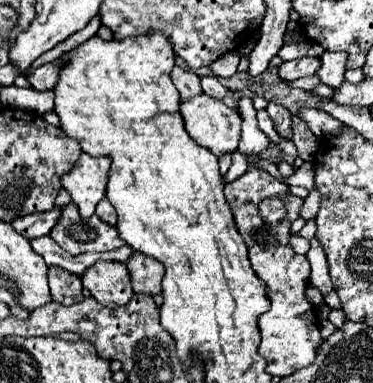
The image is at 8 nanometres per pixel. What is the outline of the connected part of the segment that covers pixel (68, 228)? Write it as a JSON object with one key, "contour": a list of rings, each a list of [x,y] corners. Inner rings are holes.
{"contour":[[[67,204],[61,208],[61,216],[49,236],[71,256],[83,254],[83,252],[107,252],[123,246],[125,242],[119,238],[115,226],[105,226],[97,216],[83,220],[77,214],[77,206]],[[95,242],[95,248],[93,248]]]}

